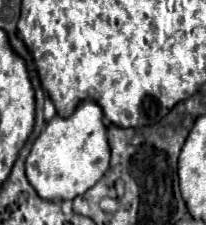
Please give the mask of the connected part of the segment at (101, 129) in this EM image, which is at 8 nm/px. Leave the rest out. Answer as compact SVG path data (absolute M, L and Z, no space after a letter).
M88 100L80 104L68 118L54 116L40 136L34 140L26 158L26 178L40 198L62 202L90 190L110 166L110 144L104 124L104 112Z

